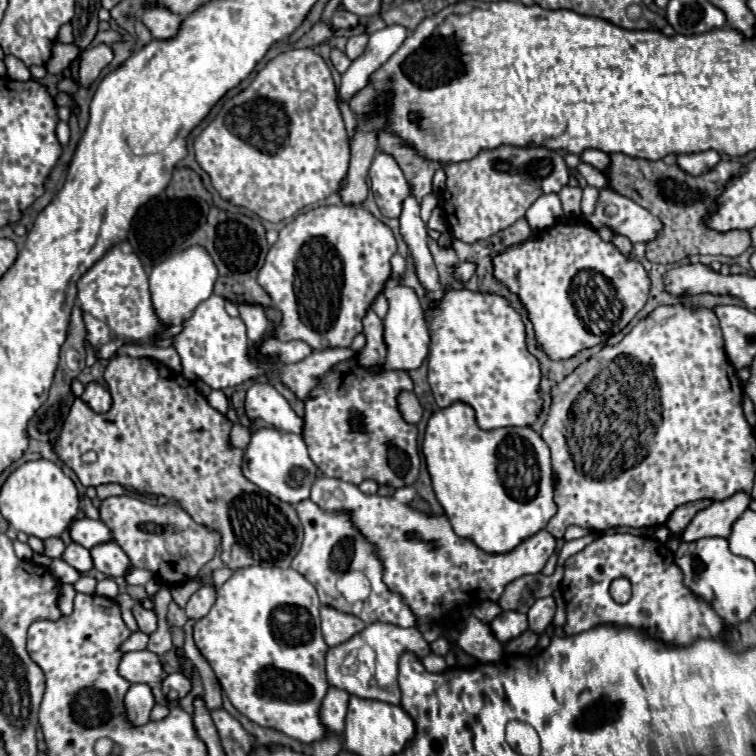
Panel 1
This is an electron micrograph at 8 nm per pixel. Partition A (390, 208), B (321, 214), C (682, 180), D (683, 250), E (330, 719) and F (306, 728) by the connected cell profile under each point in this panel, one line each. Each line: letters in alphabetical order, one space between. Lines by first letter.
A
B
C D
E
F

